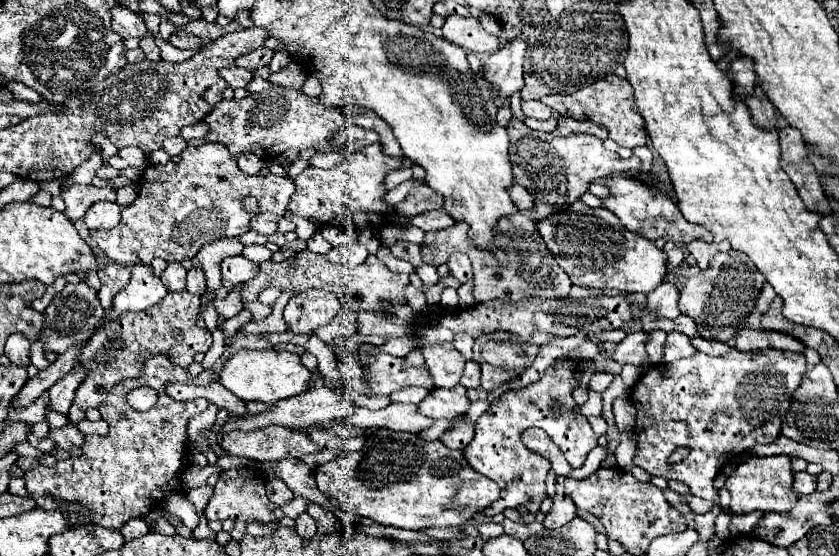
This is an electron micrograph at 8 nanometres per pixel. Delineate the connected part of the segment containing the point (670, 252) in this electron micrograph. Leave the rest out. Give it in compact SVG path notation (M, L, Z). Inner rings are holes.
M666 242L664 252L666 252L666 256L668 256L668 268L680 266L680 262L682 262L684 256L686 256L684 250L682 250L678 244L674 244L674 242Z

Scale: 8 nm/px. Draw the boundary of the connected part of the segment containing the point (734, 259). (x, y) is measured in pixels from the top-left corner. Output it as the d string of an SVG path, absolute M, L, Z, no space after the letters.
M728 252L722 256L722 262L718 260L718 266L714 264L714 268L710 266L708 270L702 270L682 286L680 312L696 320L702 338L728 342L742 330L746 318L754 312L754 304L764 282L766 278L754 268L754 264L750 264L748 258Z

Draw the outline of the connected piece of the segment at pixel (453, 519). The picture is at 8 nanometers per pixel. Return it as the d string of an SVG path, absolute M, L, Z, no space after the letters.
M394 430L372 432L362 450L342 452L332 462L318 466L314 474L318 490L334 498L346 512L408 530L462 526L500 496L498 484L472 470L462 450Z

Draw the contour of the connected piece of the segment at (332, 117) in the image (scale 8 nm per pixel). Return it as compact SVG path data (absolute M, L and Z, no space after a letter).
M272 84L268 90L264 90L260 94L248 94L244 100L222 100L214 106L214 110L204 120L210 126L210 130L206 134L208 142L220 142L232 154L248 150L264 160L276 158L278 154L282 154L290 148L296 148L300 152L306 148L314 148L318 152L332 152L336 148L336 146L332 146L332 134L336 134L336 130L340 130L342 126L348 126L348 118L344 118L344 114L338 108L326 108L326 106L322 106L322 102L318 98L310 98L302 90L294 90L294 88L286 88L286 86L278 86L278 84Z

